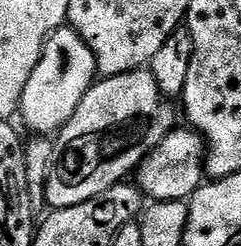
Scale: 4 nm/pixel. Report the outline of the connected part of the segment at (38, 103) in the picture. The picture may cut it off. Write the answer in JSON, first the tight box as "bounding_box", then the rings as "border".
{"bounding_box":[19,28,97,135],"border":[[[71,28],[56,30],[45,42],[39,64],[35,64],[35,72],[31,72],[27,88],[23,88],[19,118],[33,129],[34,135],[56,135],[67,120],[71,120],[75,108],[79,108],[79,100],[83,100],[97,77],[97,61],[84,40]]]}

